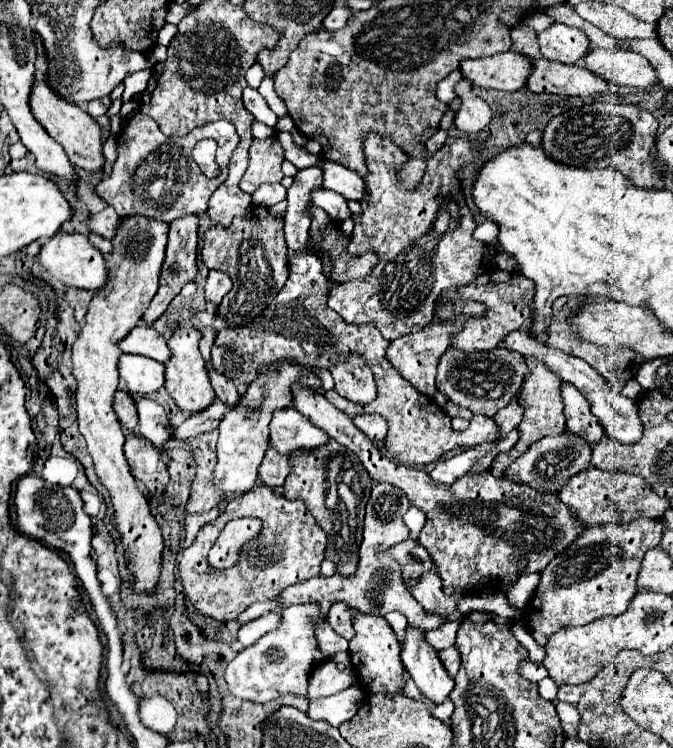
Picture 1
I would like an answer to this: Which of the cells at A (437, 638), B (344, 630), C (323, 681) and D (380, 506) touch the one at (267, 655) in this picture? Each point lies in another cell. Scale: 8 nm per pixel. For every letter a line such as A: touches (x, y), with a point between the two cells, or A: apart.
A: apart
B: touches (334, 629)
C: touches (310, 676)
D: touches (305, 603)

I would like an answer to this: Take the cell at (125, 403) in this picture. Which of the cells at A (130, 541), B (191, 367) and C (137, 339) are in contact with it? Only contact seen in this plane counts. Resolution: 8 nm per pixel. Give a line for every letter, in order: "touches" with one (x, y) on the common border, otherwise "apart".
A: touches (115, 411)
B: apart
C: apart

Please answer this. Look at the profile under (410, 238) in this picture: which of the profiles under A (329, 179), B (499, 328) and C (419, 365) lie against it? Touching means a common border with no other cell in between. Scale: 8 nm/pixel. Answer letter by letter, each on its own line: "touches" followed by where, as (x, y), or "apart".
A: touches (367, 189)
B: touches (471, 281)
C: touches (433, 314)

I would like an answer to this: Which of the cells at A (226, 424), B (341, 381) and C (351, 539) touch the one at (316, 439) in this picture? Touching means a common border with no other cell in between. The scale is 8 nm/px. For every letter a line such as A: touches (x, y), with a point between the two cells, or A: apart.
A: touches (270, 422)
B: apart
C: touches (312, 448)

